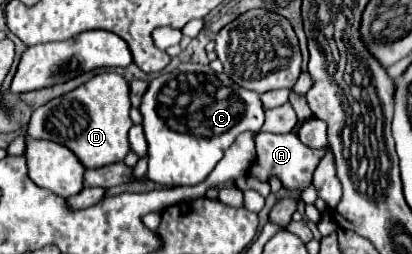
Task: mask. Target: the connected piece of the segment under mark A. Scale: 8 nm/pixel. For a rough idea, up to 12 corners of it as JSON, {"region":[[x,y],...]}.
{"region":[[290,134],[256,136],[250,176],[304,190],[324,156]]}

